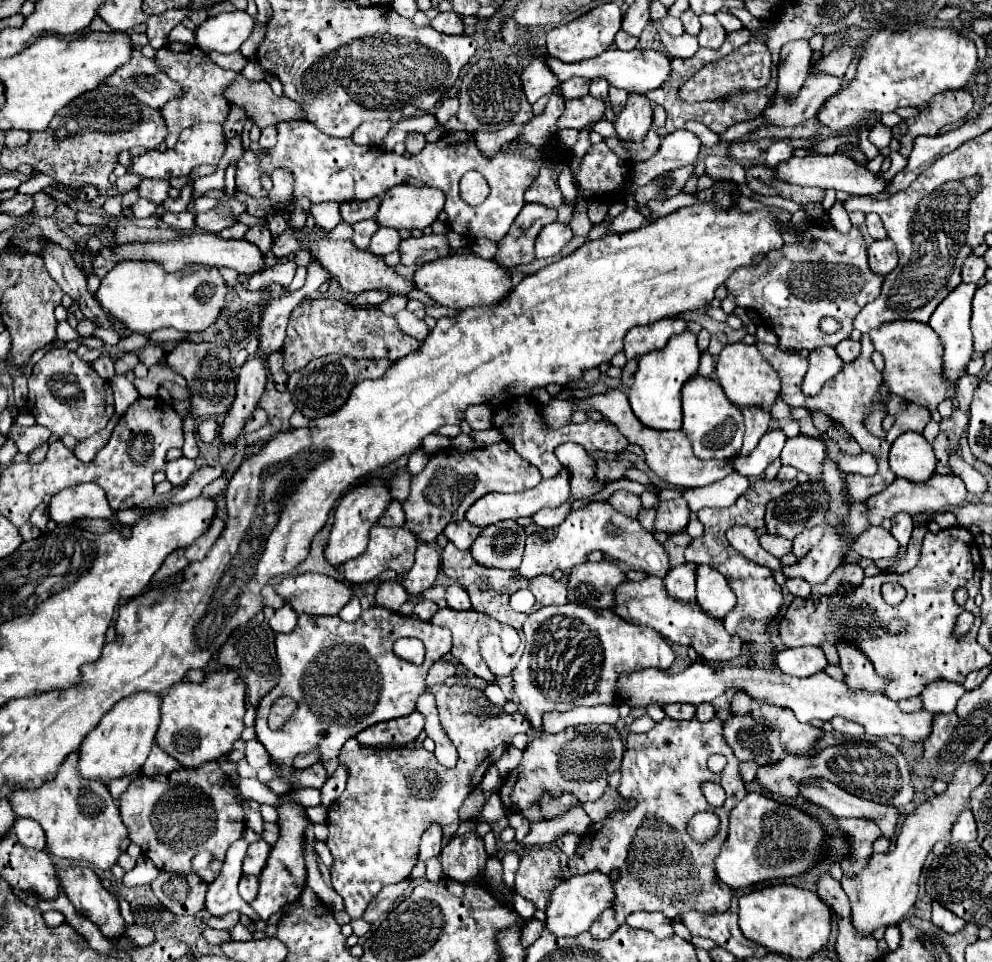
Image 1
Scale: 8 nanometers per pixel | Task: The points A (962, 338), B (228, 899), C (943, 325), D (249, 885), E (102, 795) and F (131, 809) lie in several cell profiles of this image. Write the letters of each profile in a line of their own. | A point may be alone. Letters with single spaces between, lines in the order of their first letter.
A C
B
D
E
F

